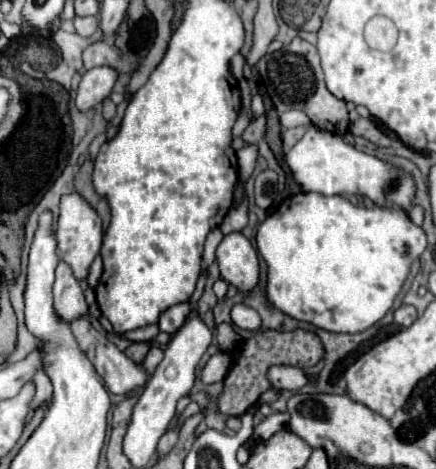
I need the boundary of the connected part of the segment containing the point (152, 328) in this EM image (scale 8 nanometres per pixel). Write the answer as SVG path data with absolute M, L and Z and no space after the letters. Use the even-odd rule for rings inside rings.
M147 325L147 327L135 329L135 331L127 331L127 333L123 333L123 337L129 341L153 341L157 337L157 333L159 333L157 325Z

